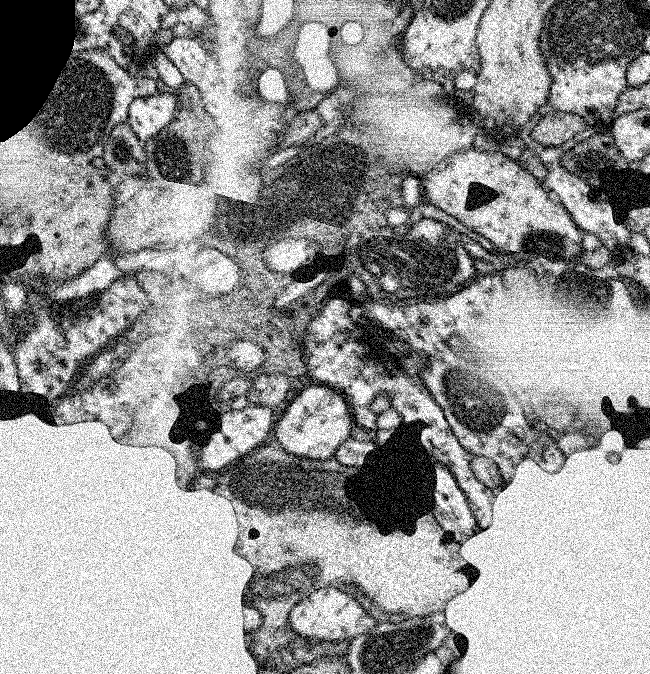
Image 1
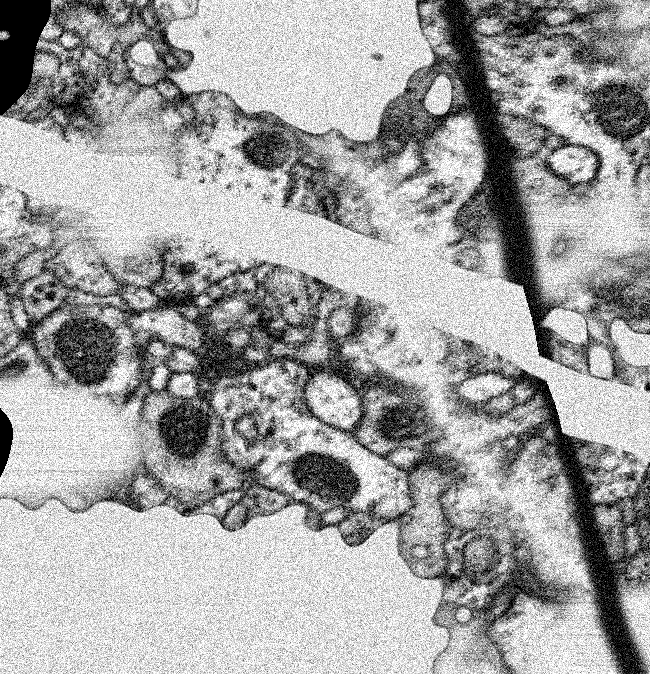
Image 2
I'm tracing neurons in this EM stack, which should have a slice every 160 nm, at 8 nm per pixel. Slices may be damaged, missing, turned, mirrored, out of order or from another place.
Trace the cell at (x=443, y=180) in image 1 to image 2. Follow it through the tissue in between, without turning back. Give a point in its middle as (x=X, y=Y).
(x=234, y=168)

